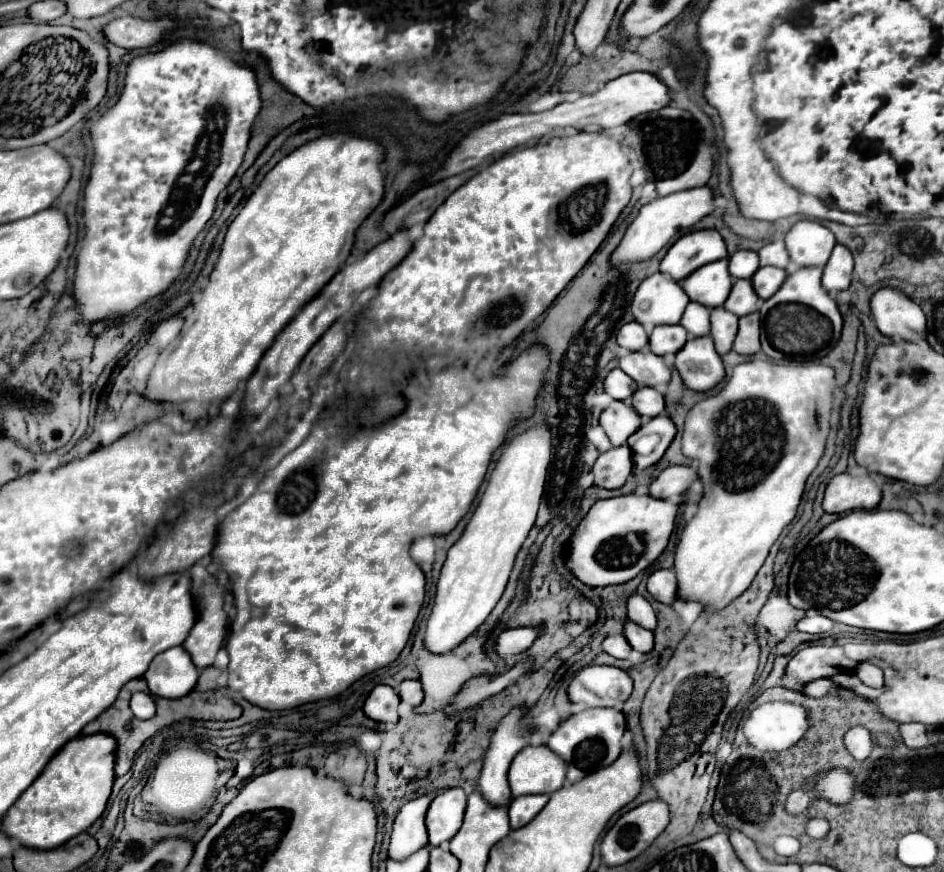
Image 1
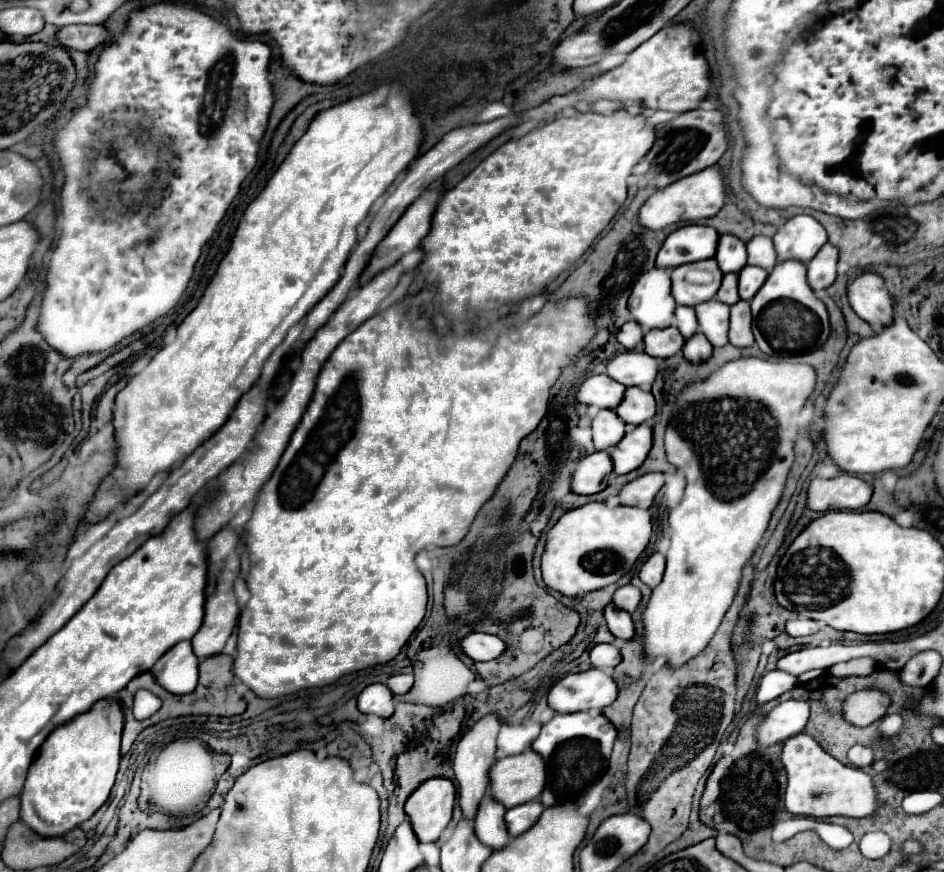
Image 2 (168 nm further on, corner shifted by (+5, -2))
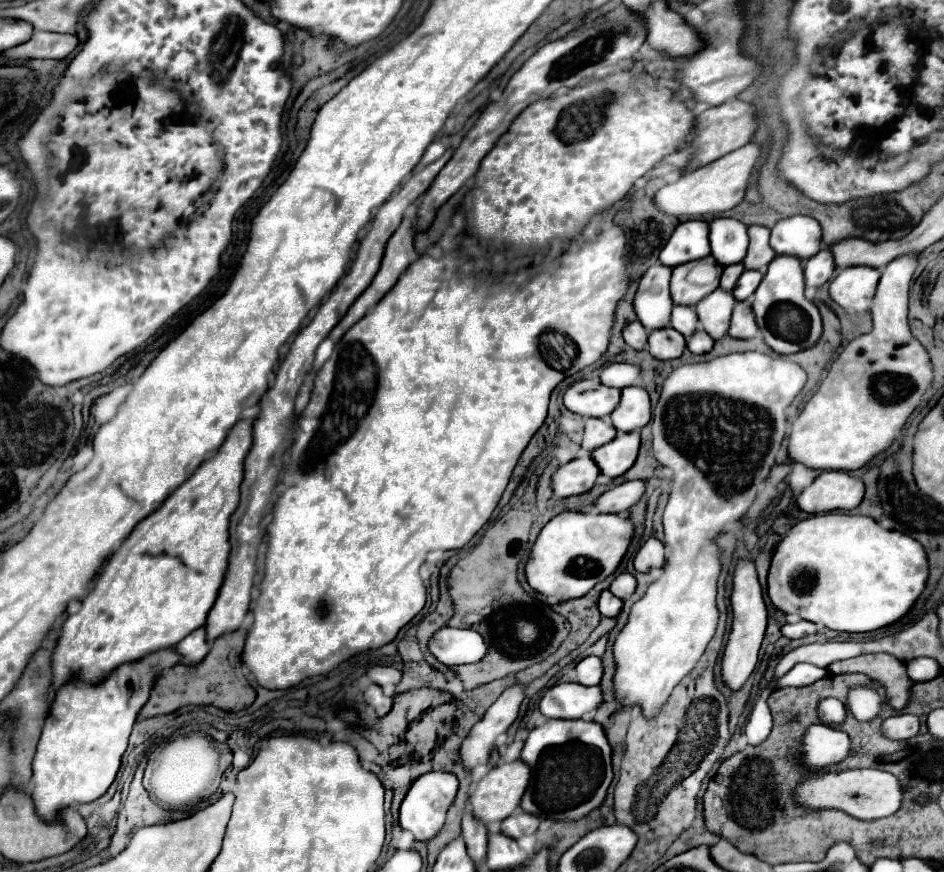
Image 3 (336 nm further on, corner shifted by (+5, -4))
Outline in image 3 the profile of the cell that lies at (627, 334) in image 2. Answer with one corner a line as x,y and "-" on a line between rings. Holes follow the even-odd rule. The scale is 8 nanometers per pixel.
636,320
632,324
628,324
624,328
624,340
628,346
632,346
634,350
644,350
646,348
646,342
648,342
648,332
646,328

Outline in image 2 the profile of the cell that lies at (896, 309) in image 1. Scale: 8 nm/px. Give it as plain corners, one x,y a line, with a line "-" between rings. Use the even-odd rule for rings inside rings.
872,272
858,276
848,284
848,298
854,312
866,320
876,332
884,330
892,322
894,298
886,288
886,282

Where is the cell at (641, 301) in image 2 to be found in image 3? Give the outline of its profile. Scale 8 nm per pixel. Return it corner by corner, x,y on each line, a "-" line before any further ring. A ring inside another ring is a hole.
664,264
652,266
640,280
636,298
634,298
634,310
638,314
638,320
646,326
670,326
670,312
672,312
672,298
670,298
670,274
672,268

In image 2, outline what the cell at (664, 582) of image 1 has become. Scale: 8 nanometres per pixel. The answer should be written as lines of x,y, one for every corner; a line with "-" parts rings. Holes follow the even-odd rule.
654,552
654,554
642,564
638,576
640,576
640,580
642,580
646,586
650,586
650,588
654,588
658,582
662,582
662,576
664,576
664,554

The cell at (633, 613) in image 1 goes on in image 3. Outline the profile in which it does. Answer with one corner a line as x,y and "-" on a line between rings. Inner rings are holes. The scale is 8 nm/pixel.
630,572
618,574
618,576
614,578
614,582
610,584
610,592
612,592
614,596
618,596
620,600
628,600
628,598
632,596
634,588
636,588
636,578
634,578

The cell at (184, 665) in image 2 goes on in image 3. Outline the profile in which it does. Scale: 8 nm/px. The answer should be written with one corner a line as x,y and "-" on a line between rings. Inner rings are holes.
200,626
200,628
196,628
196,632
188,634
176,648
178,648
178,652
180,652
186,660
190,660
190,662
200,662
200,660
208,654
208,650
210,650
208,640
206,640
206,636
204,636
204,626

